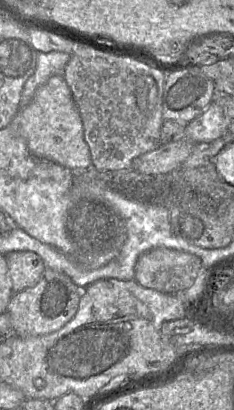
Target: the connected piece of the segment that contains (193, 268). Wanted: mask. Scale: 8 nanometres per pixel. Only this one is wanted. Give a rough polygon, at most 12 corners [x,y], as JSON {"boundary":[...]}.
{"boundary":[[154,248],[139,257],[135,280],[165,294],[193,284],[201,259]]}

